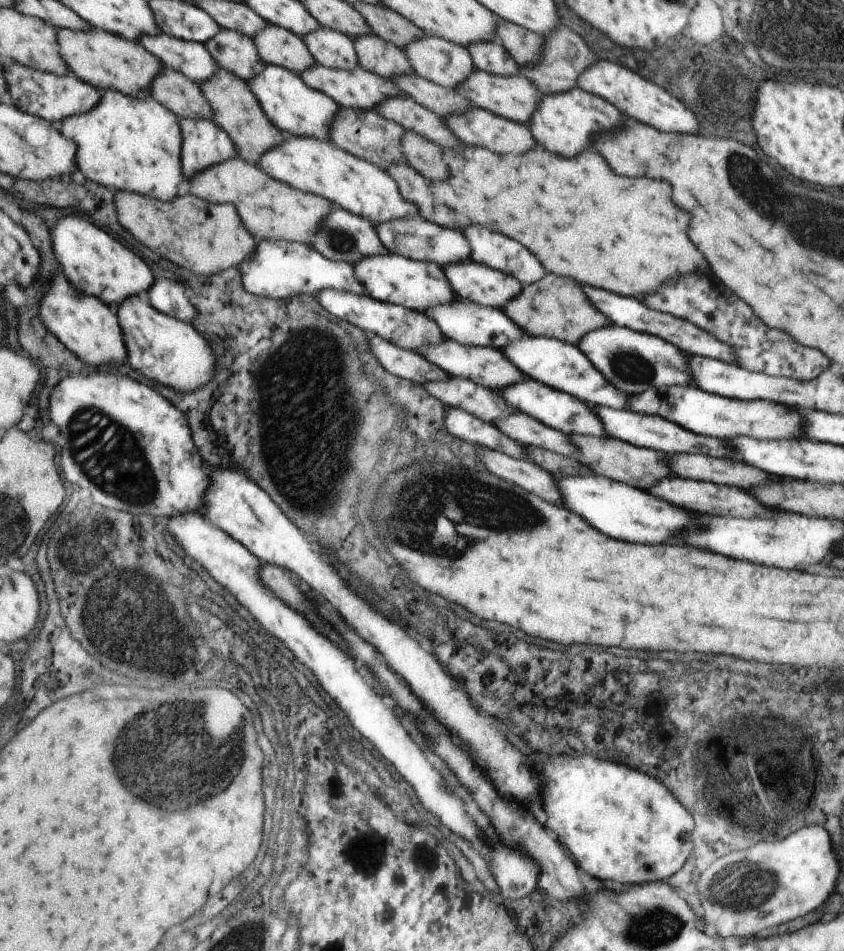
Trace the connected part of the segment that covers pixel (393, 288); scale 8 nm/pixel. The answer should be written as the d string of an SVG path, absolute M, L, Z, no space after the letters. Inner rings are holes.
M394 253L386 256L362 258L353 264L357 278L367 288L367 294L380 302L400 305L425 313L434 306L454 304L457 301L453 284L445 271L433 262L418 262Z

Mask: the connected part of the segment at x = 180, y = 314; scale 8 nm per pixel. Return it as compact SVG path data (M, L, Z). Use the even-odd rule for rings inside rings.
M168 278L157 280L146 297L164 314L188 323L194 324L198 316L201 316L201 312L198 312L197 306L188 296L186 286L178 280L168 280Z

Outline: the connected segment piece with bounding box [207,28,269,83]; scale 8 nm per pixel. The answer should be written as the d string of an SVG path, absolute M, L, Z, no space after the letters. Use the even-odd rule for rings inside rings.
M223 28L207 46L220 67L234 71L248 83L268 68L269 64L262 58L255 38L243 32Z

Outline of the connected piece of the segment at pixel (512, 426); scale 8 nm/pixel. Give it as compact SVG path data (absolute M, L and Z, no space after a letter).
M524 413L510 414L508 418L493 422L503 434L524 447L542 448L562 456L577 457L578 450L566 433L547 427L539 420Z

